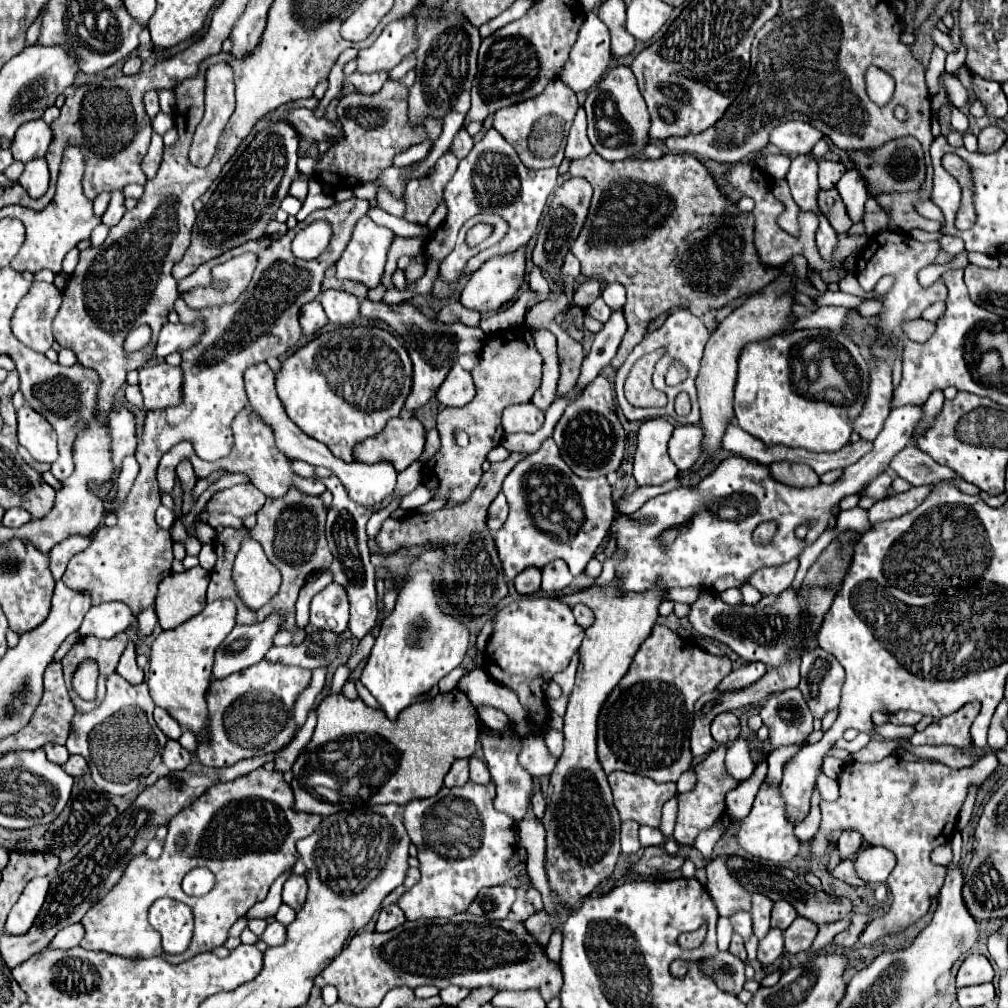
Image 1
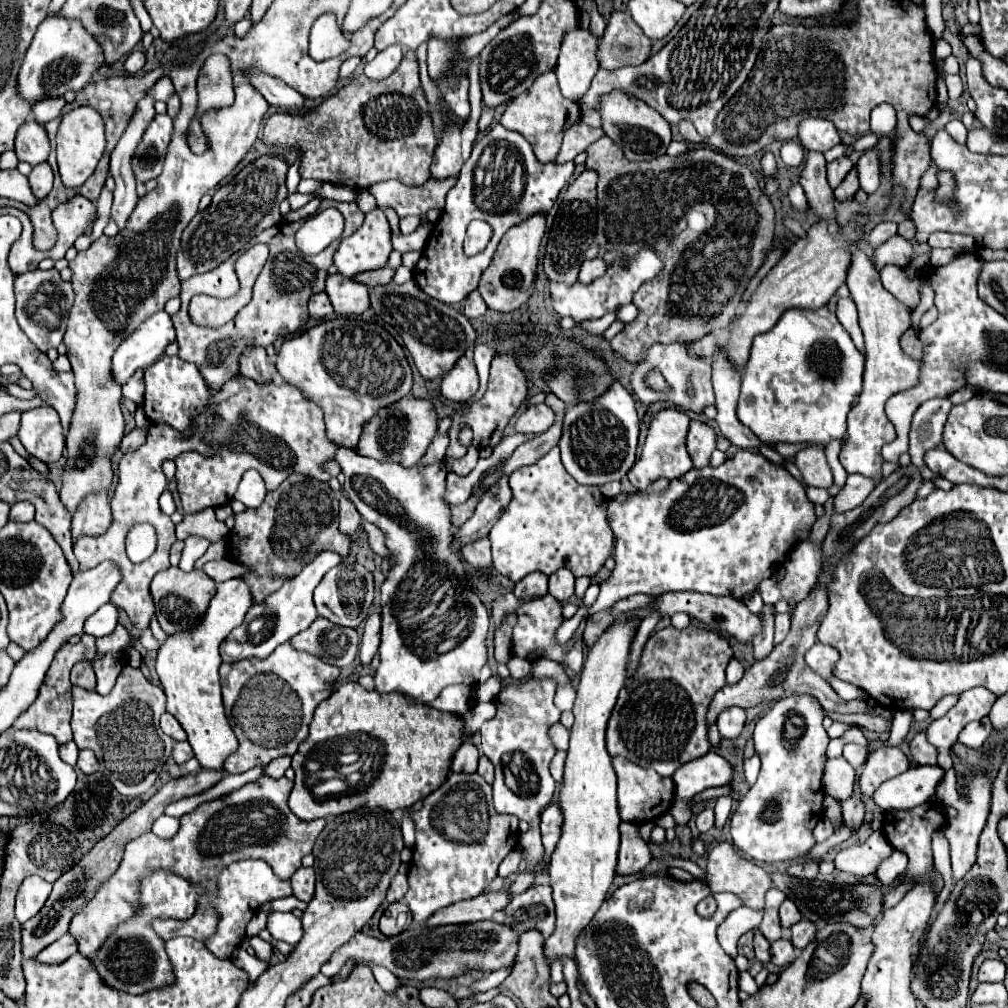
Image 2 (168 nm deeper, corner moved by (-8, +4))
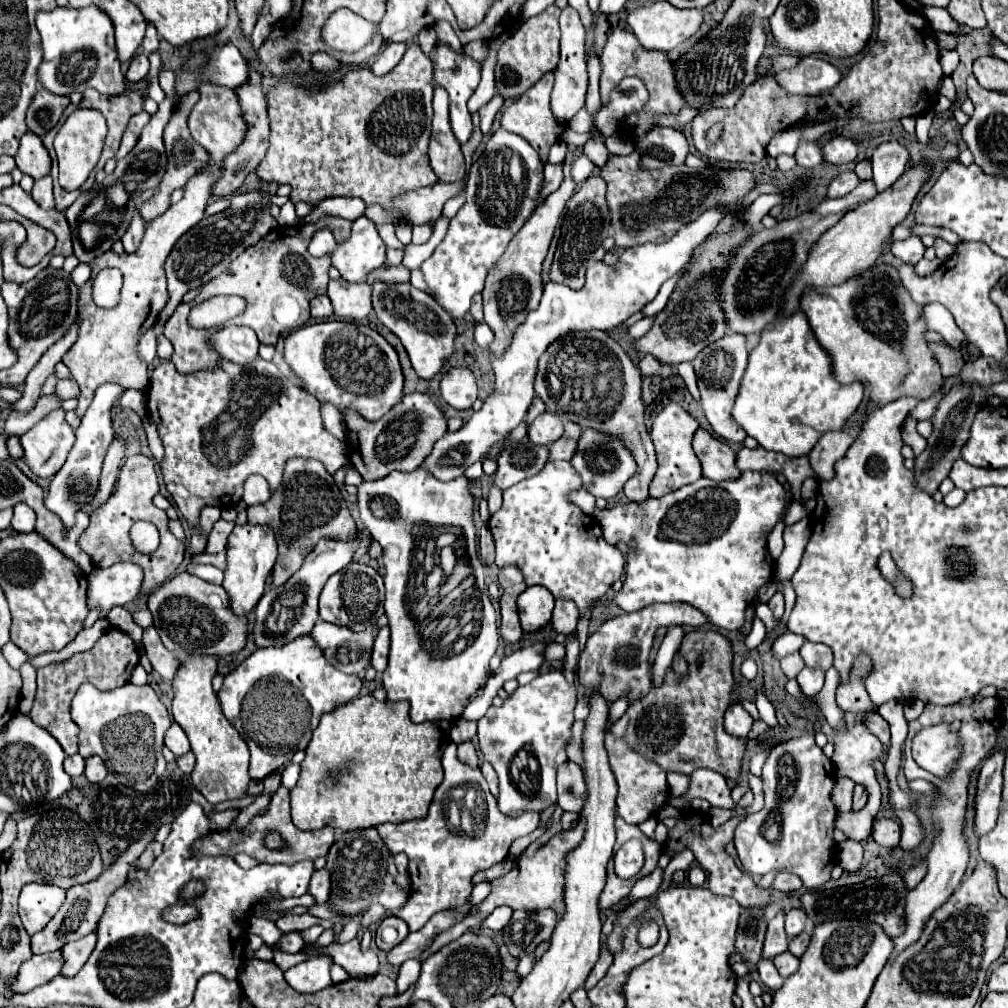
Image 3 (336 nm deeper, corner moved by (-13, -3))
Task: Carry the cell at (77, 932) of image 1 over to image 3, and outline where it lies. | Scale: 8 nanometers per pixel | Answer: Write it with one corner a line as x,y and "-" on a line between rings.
60,952
36,954
30,960
26,960
24,966
20,966
18,976
14,980
10,980
8,988
16,994
30,992
32,988
36,988
40,984
46,984
48,980
58,976
60,974
60,964
62,964

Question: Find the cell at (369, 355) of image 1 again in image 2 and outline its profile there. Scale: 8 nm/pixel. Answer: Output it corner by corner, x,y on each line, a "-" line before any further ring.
339,317
323,321
313,329
285,341
277,353
277,371
287,383
297,387
305,399
311,399
323,409
329,441
345,449
355,449
363,425
367,425
379,409
389,407
395,401
407,397
413,387
413,371
407,361
405,349
391,335
387,335
387,331
381,325
361,319

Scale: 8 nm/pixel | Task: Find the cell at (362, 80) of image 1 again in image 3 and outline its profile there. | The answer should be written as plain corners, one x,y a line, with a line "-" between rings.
392,42
392,44
384,46
382,52
376,56
376,60
372,64
372,72
376,76
382,76
384,72
390,72
396,66
396,62
402,60
404,50
406,50
406,44
402,44
402,42

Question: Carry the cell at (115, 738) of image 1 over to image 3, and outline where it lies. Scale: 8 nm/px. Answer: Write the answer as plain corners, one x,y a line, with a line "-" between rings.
128,682
112,692
98,690
94,684
82,684
72,700
72,720
80,728
78,752
82,758
98,754
106,762
110,774
138,792
154,788
166,768
162,744
172,718
148,684
134,686

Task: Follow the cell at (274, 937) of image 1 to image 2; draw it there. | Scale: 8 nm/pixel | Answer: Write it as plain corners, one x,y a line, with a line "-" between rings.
271,913
267,919
267,929
271,931
273,939
287,941
291,945
295,945
303,935
301,919
293,913

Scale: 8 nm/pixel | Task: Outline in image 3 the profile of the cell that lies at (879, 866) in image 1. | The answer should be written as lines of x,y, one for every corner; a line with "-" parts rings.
844,840
842,844
838,844
838,864
848,870
848,872
856,872
860,868
860,842
856,840

